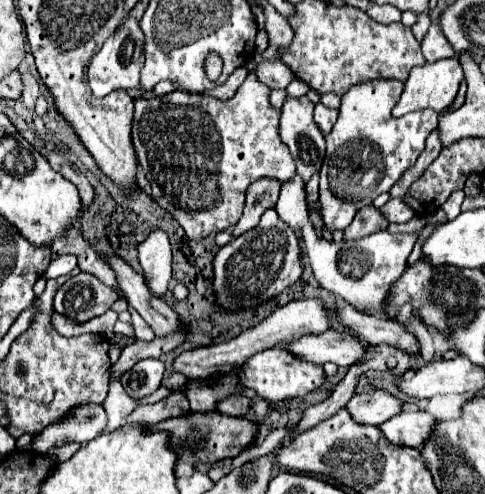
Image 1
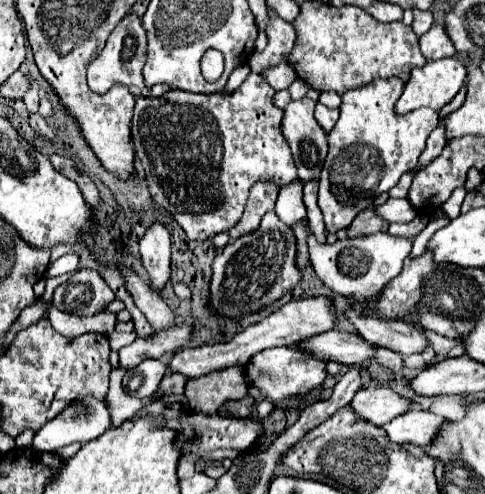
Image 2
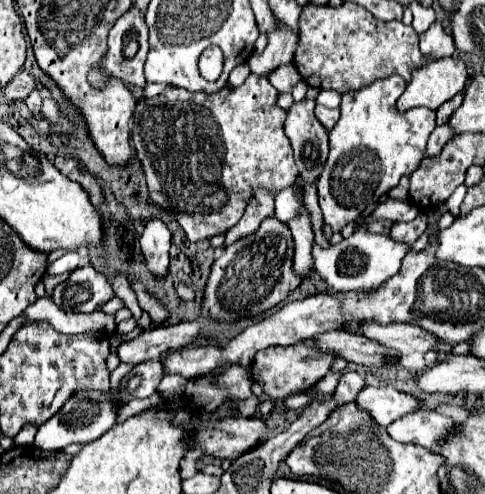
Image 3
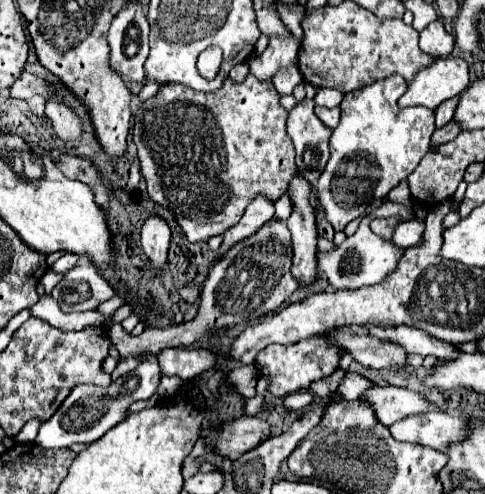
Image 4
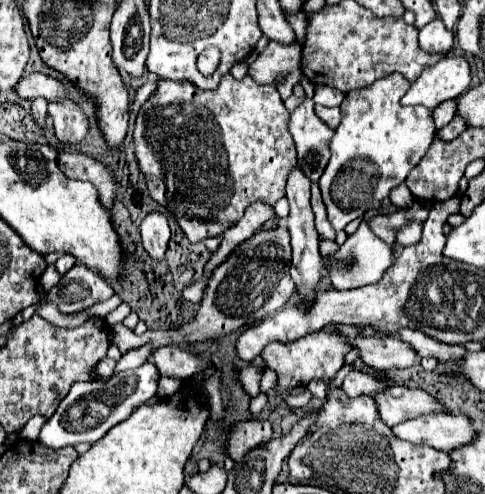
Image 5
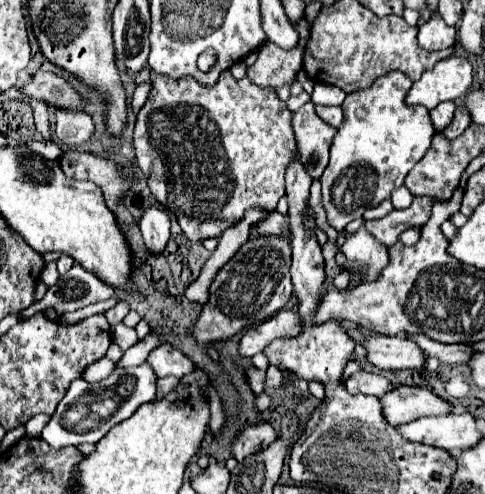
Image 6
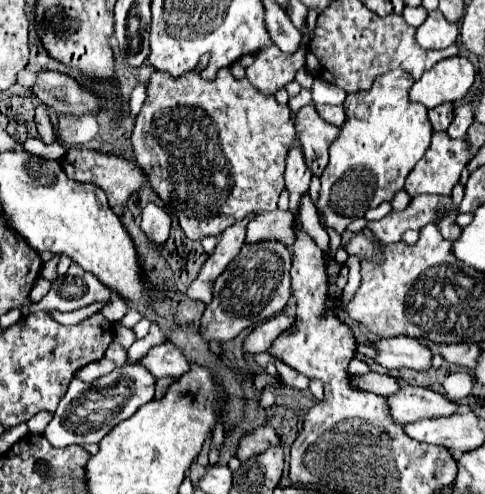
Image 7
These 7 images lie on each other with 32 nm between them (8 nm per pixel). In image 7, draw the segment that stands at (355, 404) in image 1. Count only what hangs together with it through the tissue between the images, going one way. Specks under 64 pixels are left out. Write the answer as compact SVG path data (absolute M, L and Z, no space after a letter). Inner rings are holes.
M402 384L402 390L396 396L390 396L388 402L396 422L416 422L424 418L452 416L458 412L458 404L440 392L410 384Z

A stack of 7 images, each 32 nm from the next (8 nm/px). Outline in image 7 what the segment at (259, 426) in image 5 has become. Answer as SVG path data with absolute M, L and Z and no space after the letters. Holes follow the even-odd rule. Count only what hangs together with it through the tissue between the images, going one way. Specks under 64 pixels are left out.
M262 426L262 428L250 432L250 434L240 442L236 456L238 456L242 462L246 462L246 460L258 456L260 452L266 452L268 448L272 448L272 446L276 446L276 444L280 444L280 436L274 432L274 428L272 428L272 426Z

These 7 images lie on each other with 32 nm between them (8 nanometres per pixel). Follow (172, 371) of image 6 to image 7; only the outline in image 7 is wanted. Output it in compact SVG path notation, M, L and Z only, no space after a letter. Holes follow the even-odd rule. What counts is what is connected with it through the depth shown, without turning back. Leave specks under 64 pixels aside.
M162 342L158 346L152 346L144 358L140 358L136 364L144 366L154 378L170 376L178 378L184 372L188 372L188 360L176 348L172 342Z

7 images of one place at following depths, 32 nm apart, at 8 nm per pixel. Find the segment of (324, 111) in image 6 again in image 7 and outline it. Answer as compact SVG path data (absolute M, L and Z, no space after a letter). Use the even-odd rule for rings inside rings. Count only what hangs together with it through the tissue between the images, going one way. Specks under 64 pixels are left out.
M316 104L316 110L318 110L318 114L326 120L326 122L330 122L330 124L334 124L334 126L340 126L340 124L344 124L344 108L342 106L330 106L330 104Z

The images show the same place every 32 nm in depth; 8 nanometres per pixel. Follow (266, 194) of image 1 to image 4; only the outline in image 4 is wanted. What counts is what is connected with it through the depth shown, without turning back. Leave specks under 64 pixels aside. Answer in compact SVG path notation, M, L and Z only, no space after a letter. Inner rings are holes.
M260 196L260 200L252 200L252 204L248 204L242 220L224 232L224 242L220 246L220 256L216 260L220 260L240 240L252 236L266 220L272 220L272 218L274 218L274 204L270 200L264 200L262 196Z

